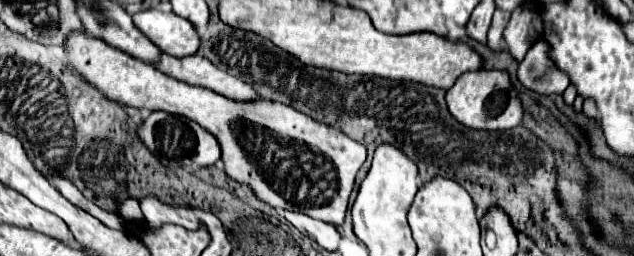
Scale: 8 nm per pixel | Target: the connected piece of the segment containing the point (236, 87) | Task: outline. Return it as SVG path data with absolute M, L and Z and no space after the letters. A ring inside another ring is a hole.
M70 33L64 41L64 53L68 59L66 67L108 99L130 107L146 107L148 111L162 109L182 115L210 131L220 143L226 173L234 181L250 183L254 193L270 207L300 211L332 225L344 223L356 173L366 161L366 147L346 133L298 113L292 105L258 99L250 85L222 73L212 61L200 55L178 59L162 53L162 61L154 67L84 33Z

